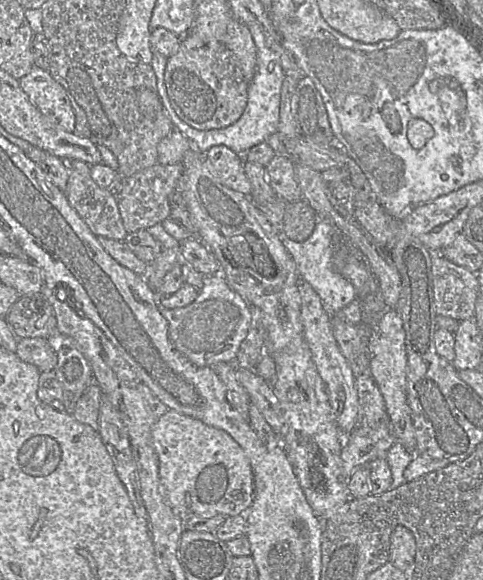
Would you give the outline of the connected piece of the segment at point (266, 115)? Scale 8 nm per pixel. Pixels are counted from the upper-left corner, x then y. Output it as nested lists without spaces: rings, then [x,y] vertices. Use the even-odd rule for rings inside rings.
[[[256,24],[247,25],[257,49],[256,72],[249,84],[248,99],[246,108],[241,117],[232,125],[212,130],[197,130],[183,122],[172,108],[166,90],[163,87],[157,87],[157,94],[161,100],[162,106],[171,120],[175,129],[179,130],[192,143],[193,148],[200,152],[207,153],[213,146],[224,145],[238,155],[244,155],[252,147],[266,142],[266,140],[278,132],[280,120],[280,102],[281,87],[284,80],[284,72],[281,66],[280,58],[267,46],[266,39]]]

